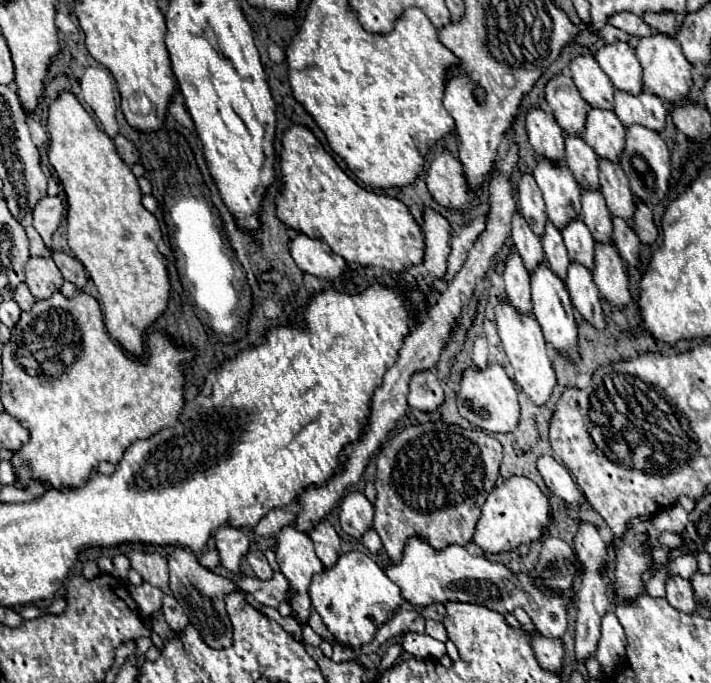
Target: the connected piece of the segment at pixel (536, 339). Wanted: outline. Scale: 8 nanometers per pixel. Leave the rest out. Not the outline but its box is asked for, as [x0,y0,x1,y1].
[495,303,555,407]

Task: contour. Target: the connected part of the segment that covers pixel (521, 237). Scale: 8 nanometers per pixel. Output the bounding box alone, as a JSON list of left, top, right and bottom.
[513,213,545,275]

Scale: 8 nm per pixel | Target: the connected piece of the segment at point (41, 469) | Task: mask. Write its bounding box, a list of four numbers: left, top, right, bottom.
[1,293,195,489]

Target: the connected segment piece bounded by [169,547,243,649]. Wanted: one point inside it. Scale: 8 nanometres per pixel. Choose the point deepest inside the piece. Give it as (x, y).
(200, 592)

